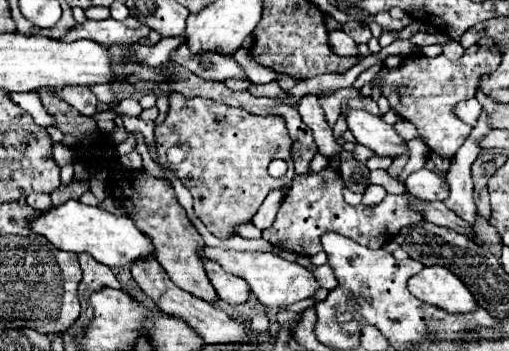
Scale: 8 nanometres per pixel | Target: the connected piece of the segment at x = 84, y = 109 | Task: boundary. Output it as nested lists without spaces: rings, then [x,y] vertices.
[[[67,87],[67,89],[55,89],[55,95],[67,101],[69,105],[73,105],[75,109],[79,109],[79,113],[83,115],[89,115],[89,117],[97,115],[97,97],[93,95],[91,89]]]

